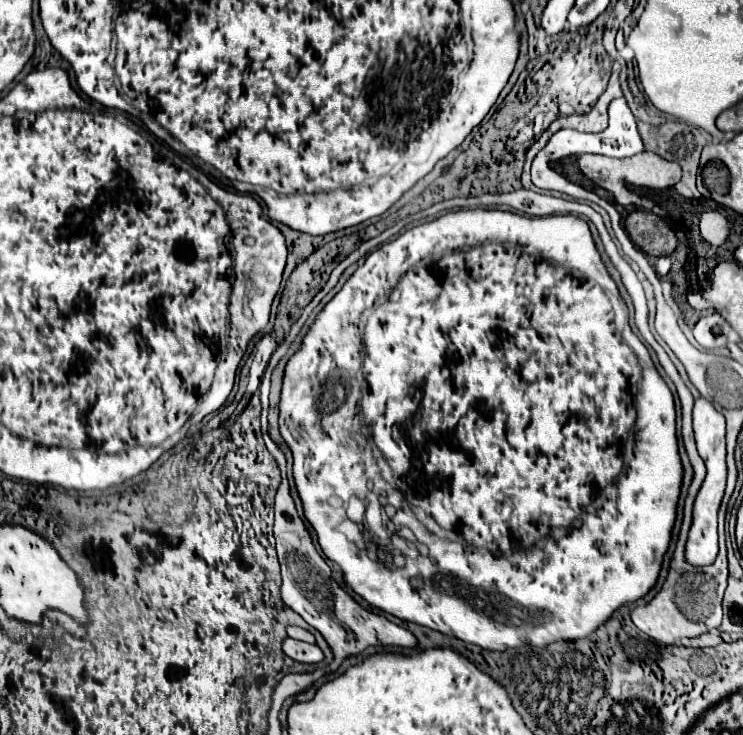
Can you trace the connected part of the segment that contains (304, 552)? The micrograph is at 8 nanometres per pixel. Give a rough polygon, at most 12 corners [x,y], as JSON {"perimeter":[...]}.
{"perimeter":[[284,470],[276,492],[282,602],[334,654],[416,646],[414,634],[368,612],[332,578],[312,544]]}

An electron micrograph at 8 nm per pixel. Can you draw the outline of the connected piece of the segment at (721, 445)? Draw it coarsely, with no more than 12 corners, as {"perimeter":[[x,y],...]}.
{"perimeter":[[694,402],[694,436],[706,464],[686,558],[708,566],[718,554],[718,508],[726,486],[726,422]]}

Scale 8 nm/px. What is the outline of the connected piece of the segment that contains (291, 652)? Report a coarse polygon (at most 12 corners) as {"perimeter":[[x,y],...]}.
{"perimeter":[[292,638],[282,640],[286,656],[298,662],[322,662],[322,650]]}

